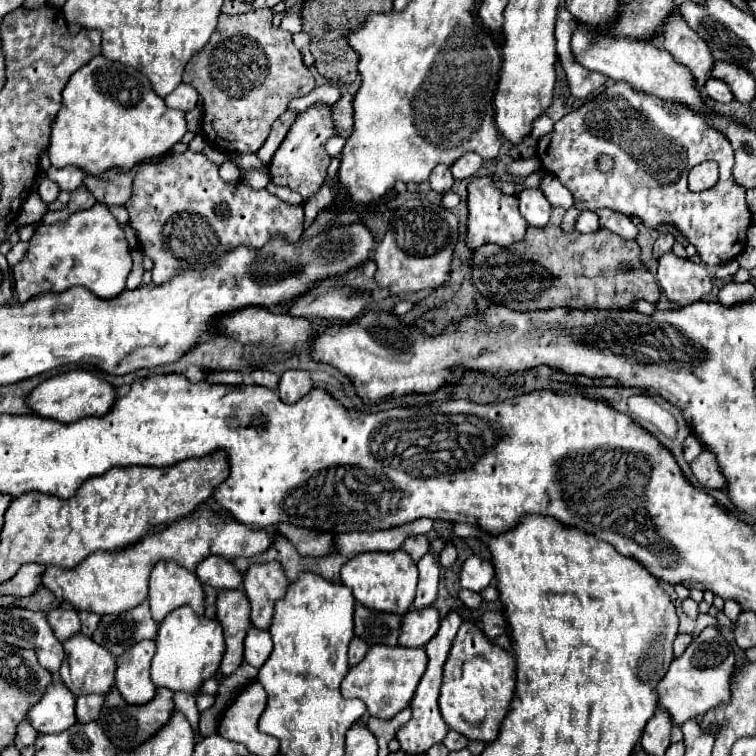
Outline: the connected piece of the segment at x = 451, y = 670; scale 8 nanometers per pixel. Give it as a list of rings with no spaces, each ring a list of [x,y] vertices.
[[[465,621],[457,631],[455,643],[443,669],[438,700],[443,721],[449,729],[463,733],[467,739],[477,739],[485,743],[495,741],[495,737],[499,735],[499,727],[509,711],[515,683],[515,659],[505,649],[489,641],[477,625]]]

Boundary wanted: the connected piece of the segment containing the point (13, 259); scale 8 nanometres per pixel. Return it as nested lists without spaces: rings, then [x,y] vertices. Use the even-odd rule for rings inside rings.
[[[19,241],[17,245],[13,245],[13,249],[9,251],[9,255],[7,255],[7,261],[9,261],[9,265],[11,267],[15,267],[25,255],[27,255],[27,243],[23,243],[23,241]]]

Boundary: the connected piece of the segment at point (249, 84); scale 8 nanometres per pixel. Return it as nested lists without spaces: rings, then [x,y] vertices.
[[[259,9],[243,15],[221,15],[209,43],[197,51],[183,71],[183,83],[193,85],[203,97],[203,135],[205,139],[227,153],[257,153],[269,135],[273,121],[287,111],[287,101],[303,97],[315,87],[315,79],[303,65],[301,53],[291,41],[291,33],[273,29],[271,9]]]

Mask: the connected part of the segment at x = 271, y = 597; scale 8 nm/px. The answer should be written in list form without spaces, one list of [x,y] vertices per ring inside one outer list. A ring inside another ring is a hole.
[[[269,561],[269,563],[253,563],[243,575],[243,589],[249,597],[251,603],[251,623],[257,629],[269,629],[271,617],[273,617],[273,605],[277,599],[285,597],[289,587],[289,579],[285,581],[285,571],[279,561]]]

